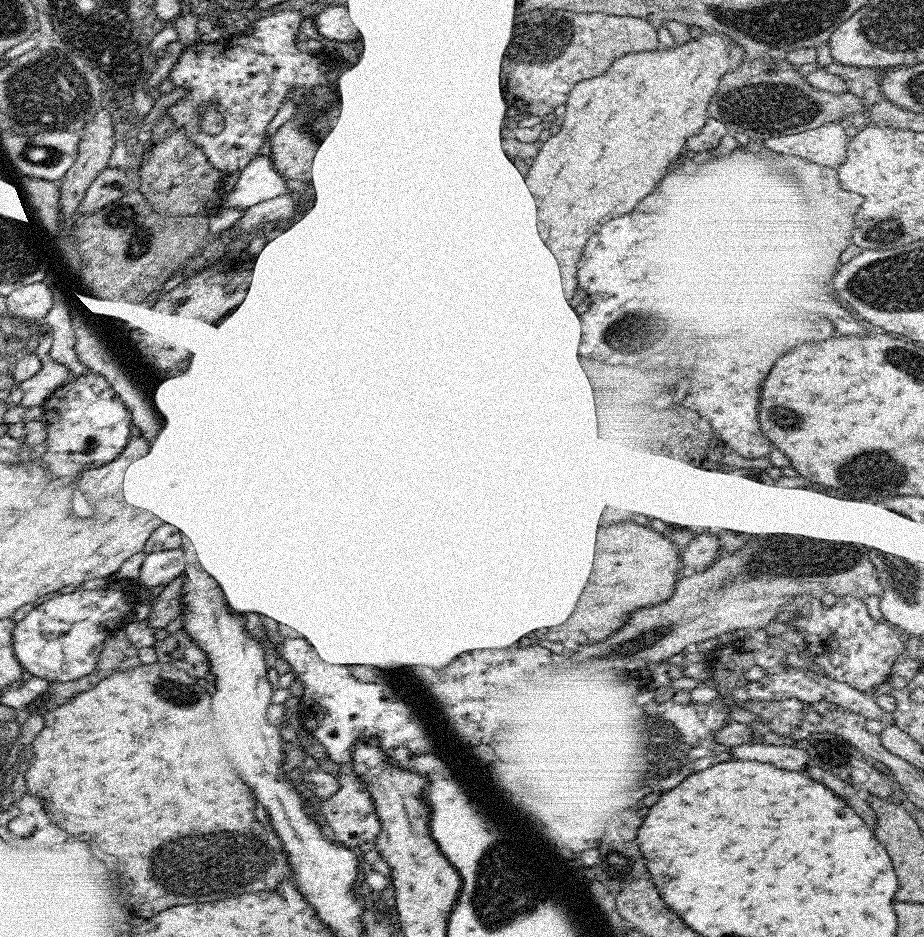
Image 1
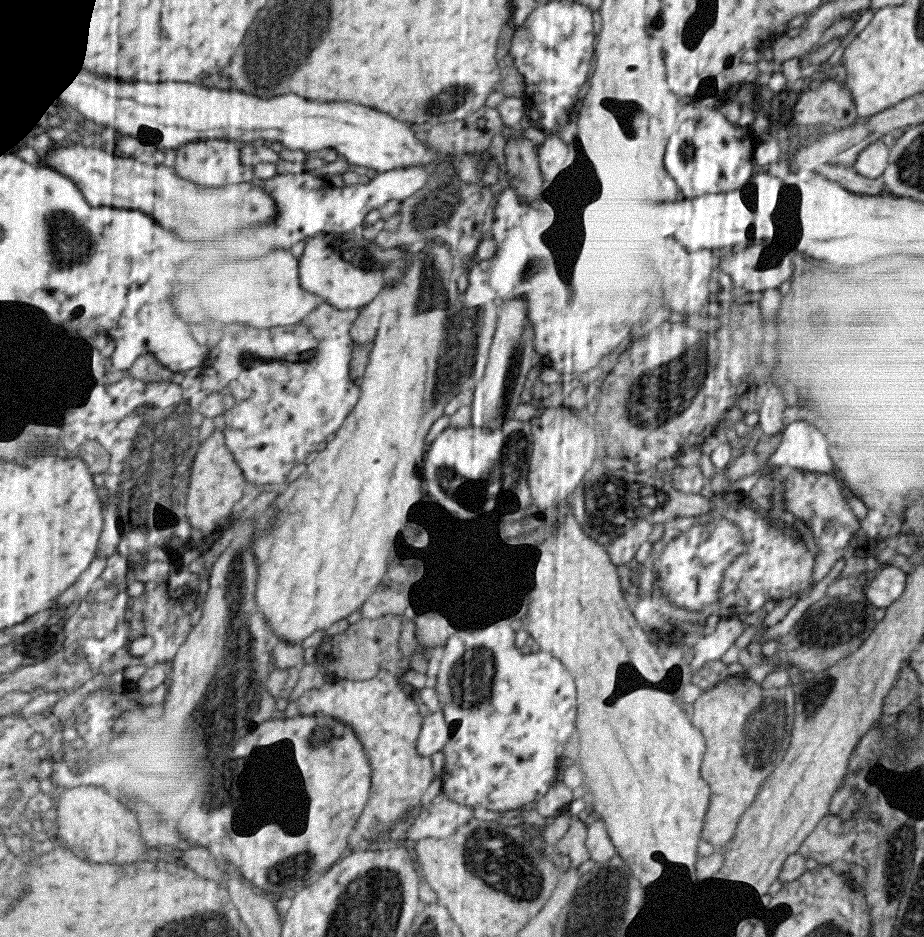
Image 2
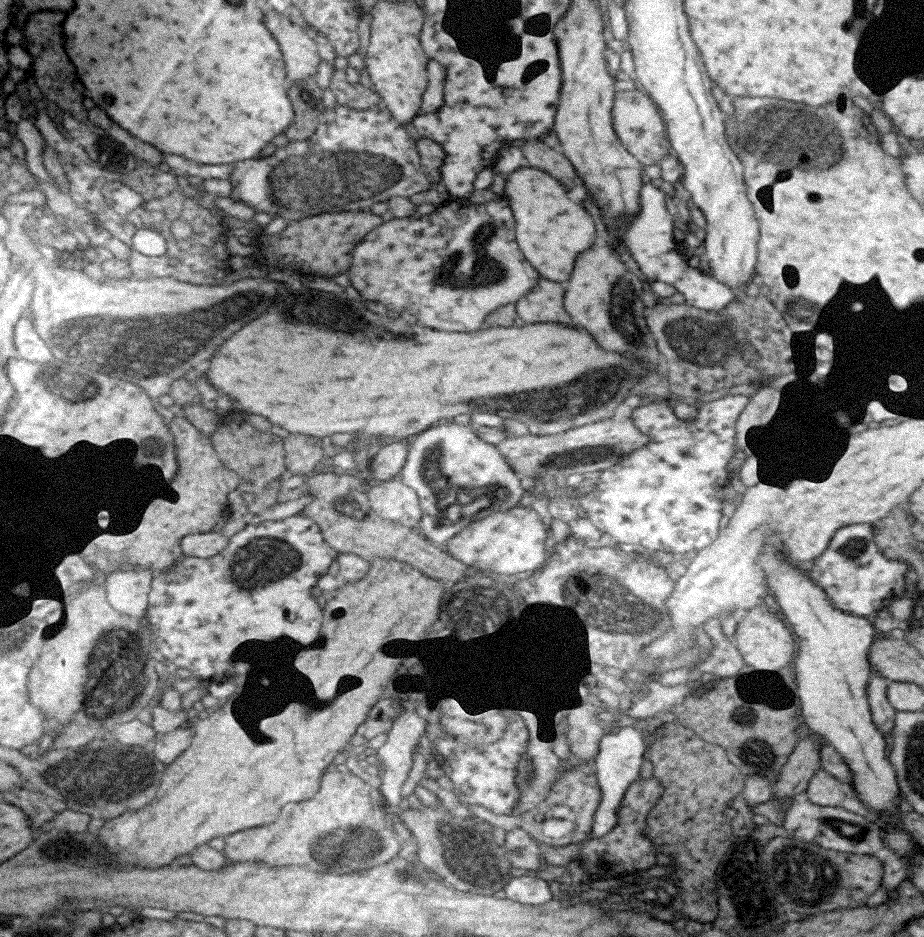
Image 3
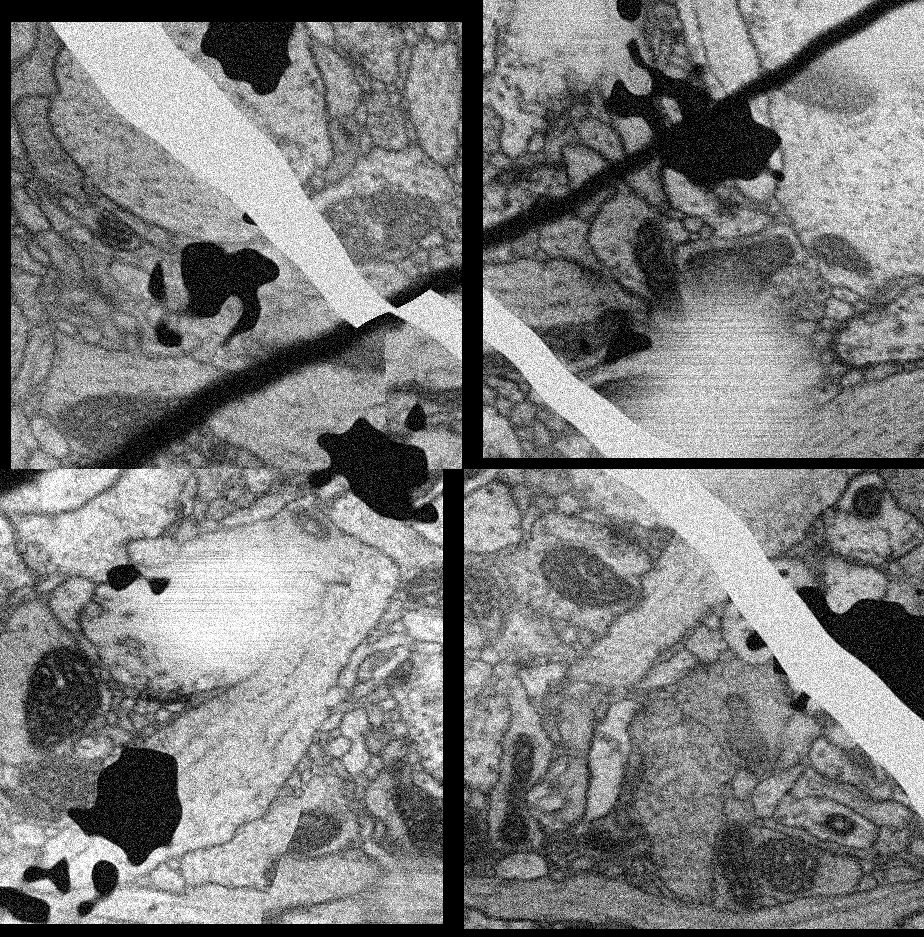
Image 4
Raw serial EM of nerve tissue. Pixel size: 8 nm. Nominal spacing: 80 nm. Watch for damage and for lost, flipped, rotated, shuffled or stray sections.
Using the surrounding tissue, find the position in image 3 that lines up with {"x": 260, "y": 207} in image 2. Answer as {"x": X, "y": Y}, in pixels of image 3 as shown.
{"x": 621, "y": 184}

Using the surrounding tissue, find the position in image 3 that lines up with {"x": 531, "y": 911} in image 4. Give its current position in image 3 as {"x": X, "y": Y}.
{"x": 537, "y": 934}

